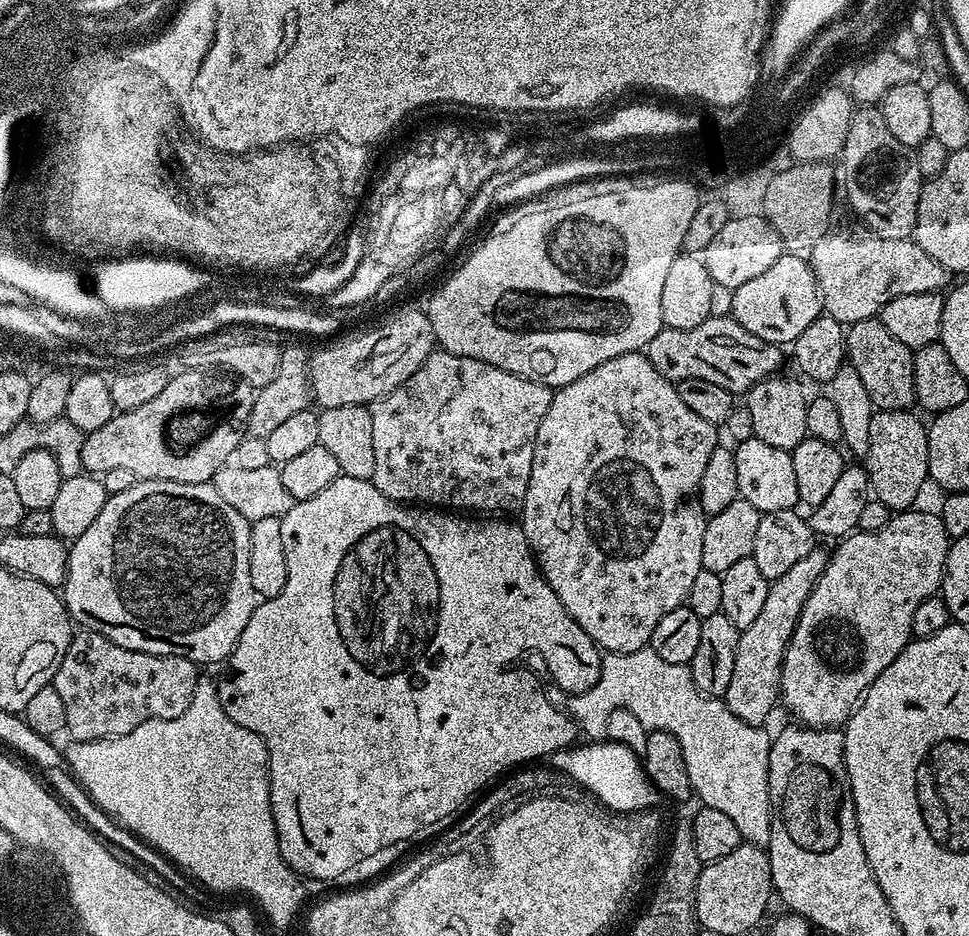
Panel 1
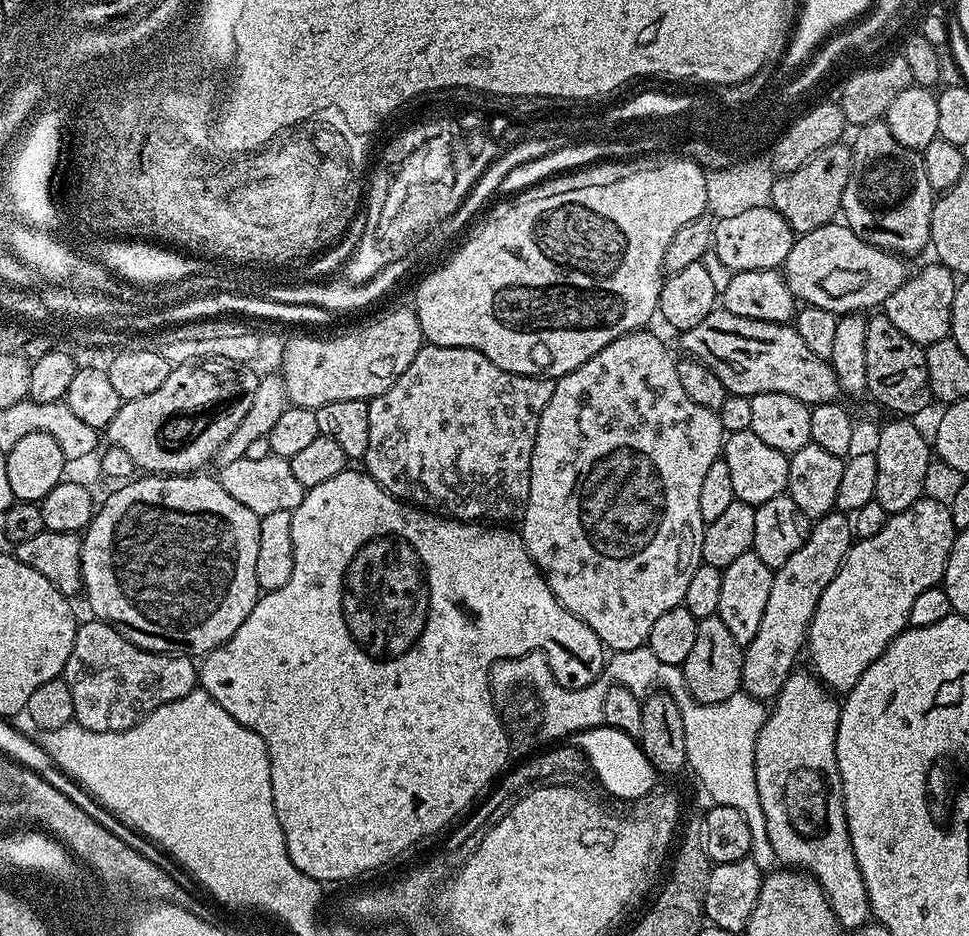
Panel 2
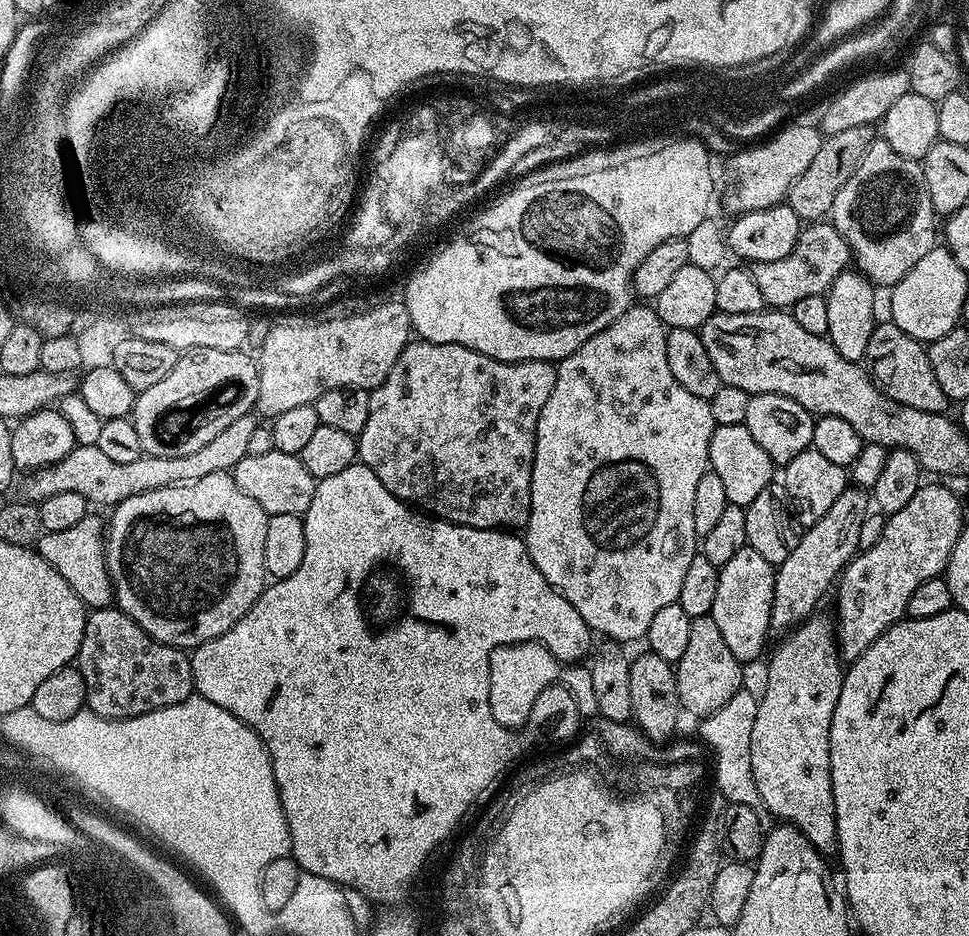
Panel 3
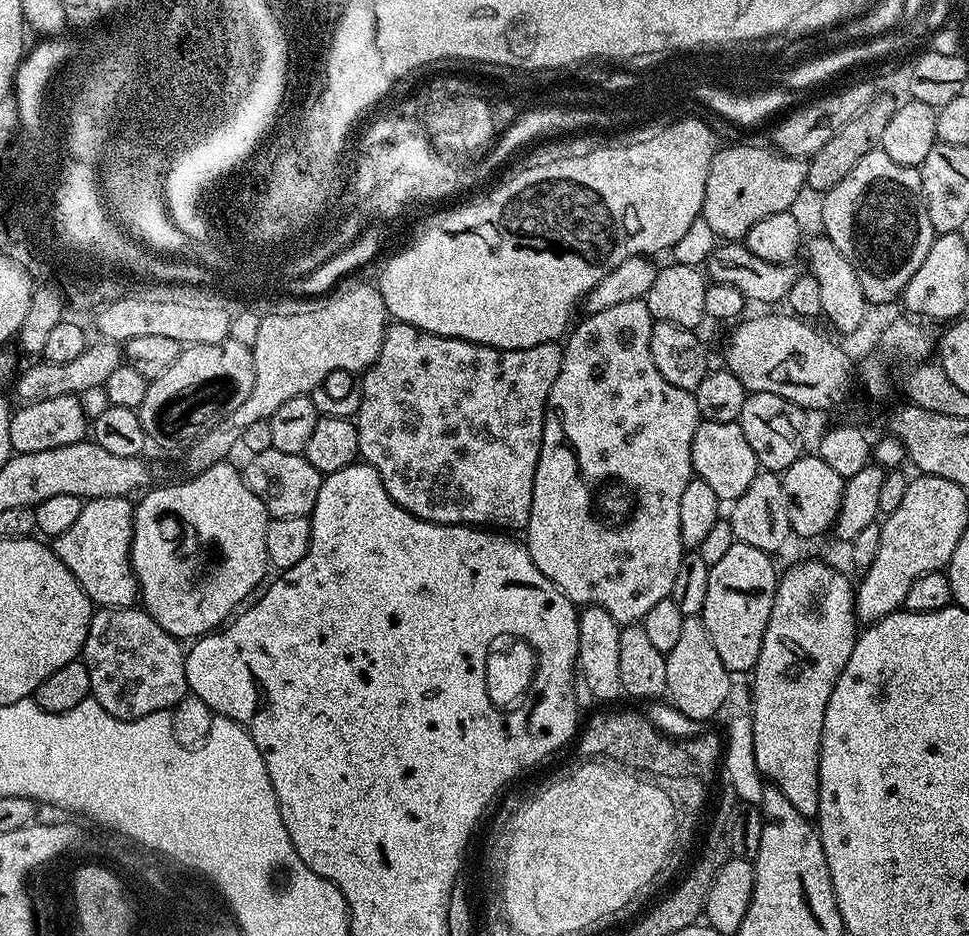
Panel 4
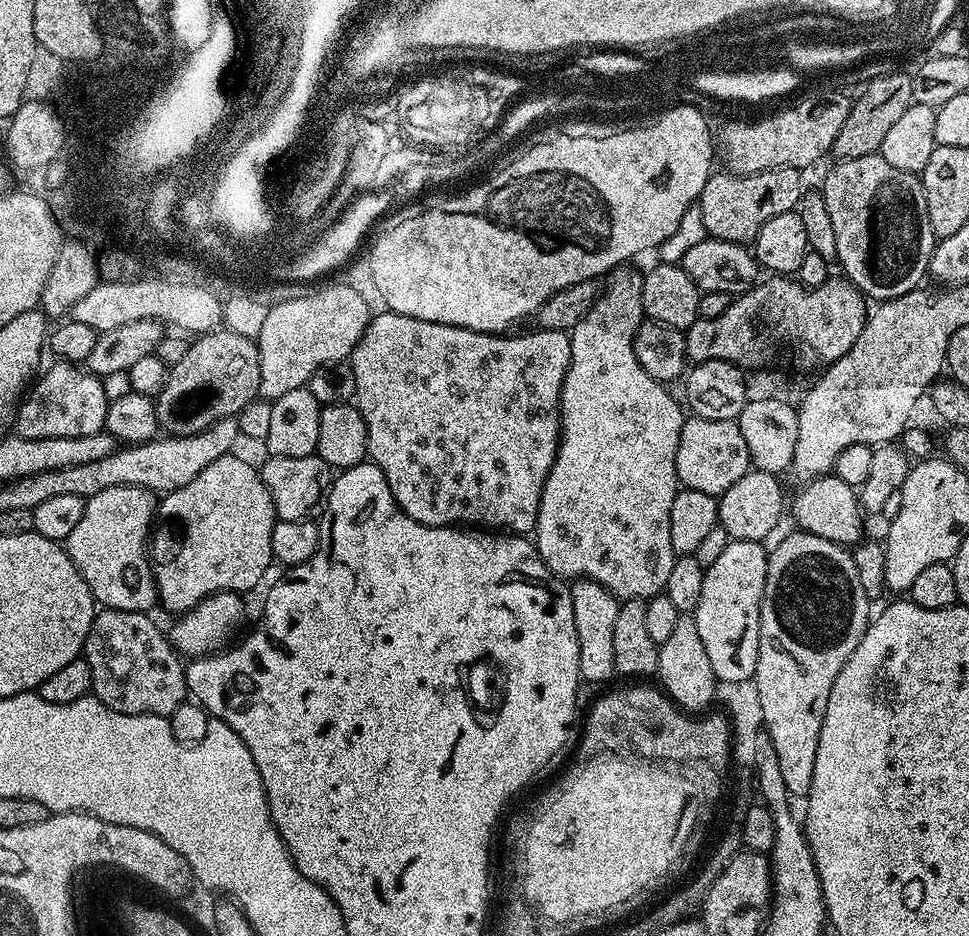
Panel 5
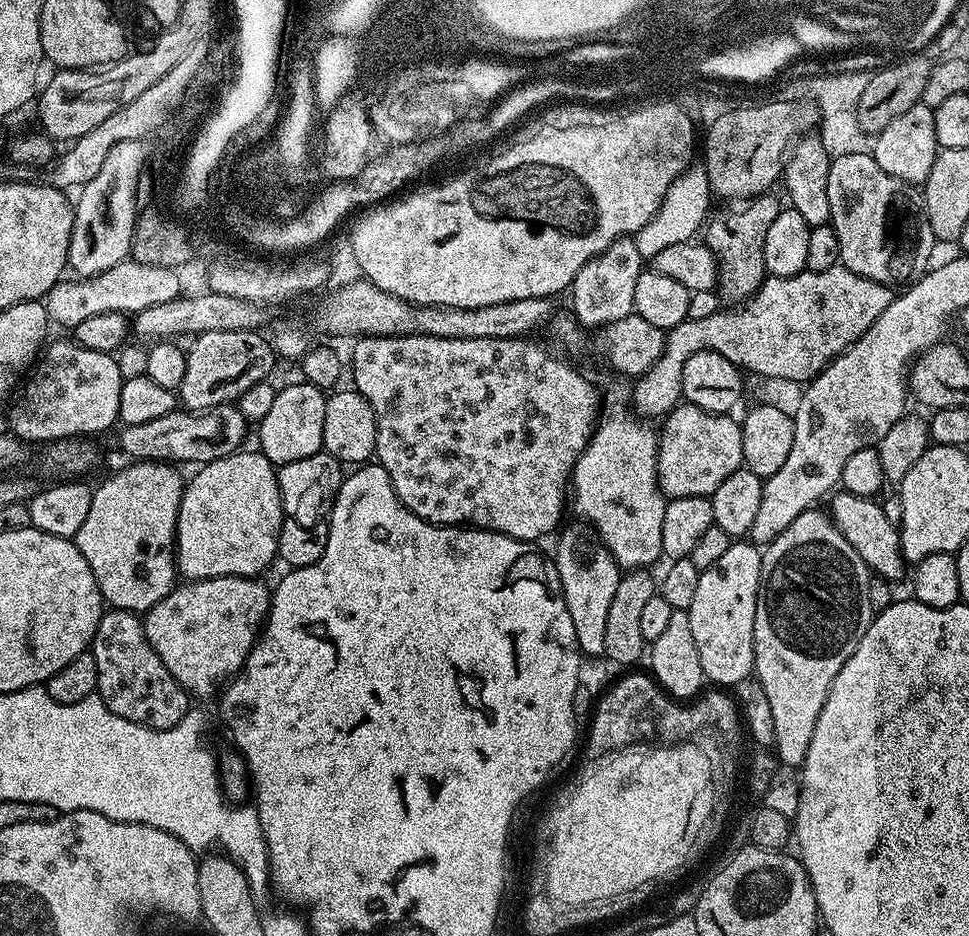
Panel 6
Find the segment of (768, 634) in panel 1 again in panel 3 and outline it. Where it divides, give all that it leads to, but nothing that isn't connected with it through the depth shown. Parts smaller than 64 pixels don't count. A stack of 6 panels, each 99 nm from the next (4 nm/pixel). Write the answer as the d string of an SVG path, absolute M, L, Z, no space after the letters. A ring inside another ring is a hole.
M850 486L838 494L834 506L818 518L818 522L807 525L799 533L790 558L776 568L774 602L772 603L772 628L791 630L817 611L816 606L824 595L829 595L834 581L852 561L858 551L858 534L862 522L870 511L870 496L865 489ZM829 587L829 588L828 588Z

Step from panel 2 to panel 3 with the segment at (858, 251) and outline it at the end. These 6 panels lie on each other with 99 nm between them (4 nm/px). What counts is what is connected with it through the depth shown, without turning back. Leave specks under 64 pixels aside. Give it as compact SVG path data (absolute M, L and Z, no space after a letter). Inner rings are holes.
M812 222L801 227L798 242L794 246L794 250L790 250L790 254L786 254L786 258L778 258L778 262L752 264L750 271L754 282L758 282L758 290L762 290L765 305L772 310L788 310L791 309L794 302L799 302L801 298L824 296L829 286L834 282L834 278L838 278L838 274L845 272L852 263L852 252L848 249L848 243L844 241L842 234L838 234L838 230L833 224Z

